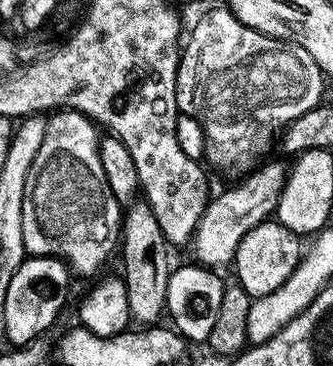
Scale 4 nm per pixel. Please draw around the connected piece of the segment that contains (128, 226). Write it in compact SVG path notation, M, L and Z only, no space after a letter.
M135 200L125 207L120 227L120 254L121 250L123 270L120 274L128 292L131 319L138 322L139 327L153 327L157 323L154 321L166 314L172 247L160 232L160 224L156 224L156 216L145 200Z

